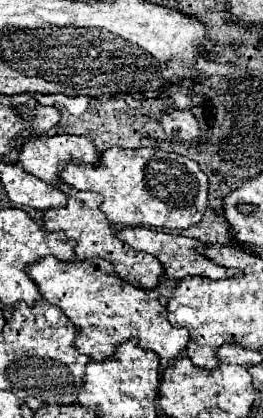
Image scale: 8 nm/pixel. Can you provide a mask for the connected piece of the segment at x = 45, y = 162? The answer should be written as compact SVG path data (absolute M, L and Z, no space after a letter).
M55 135L55 137L35 137L23 143L19 163L25 171L35 177L53 183L55 187L61 183L57 179L57 167L61 161L79 161L79 163L97 163L99 151L95 149L89 137L81 135Z

